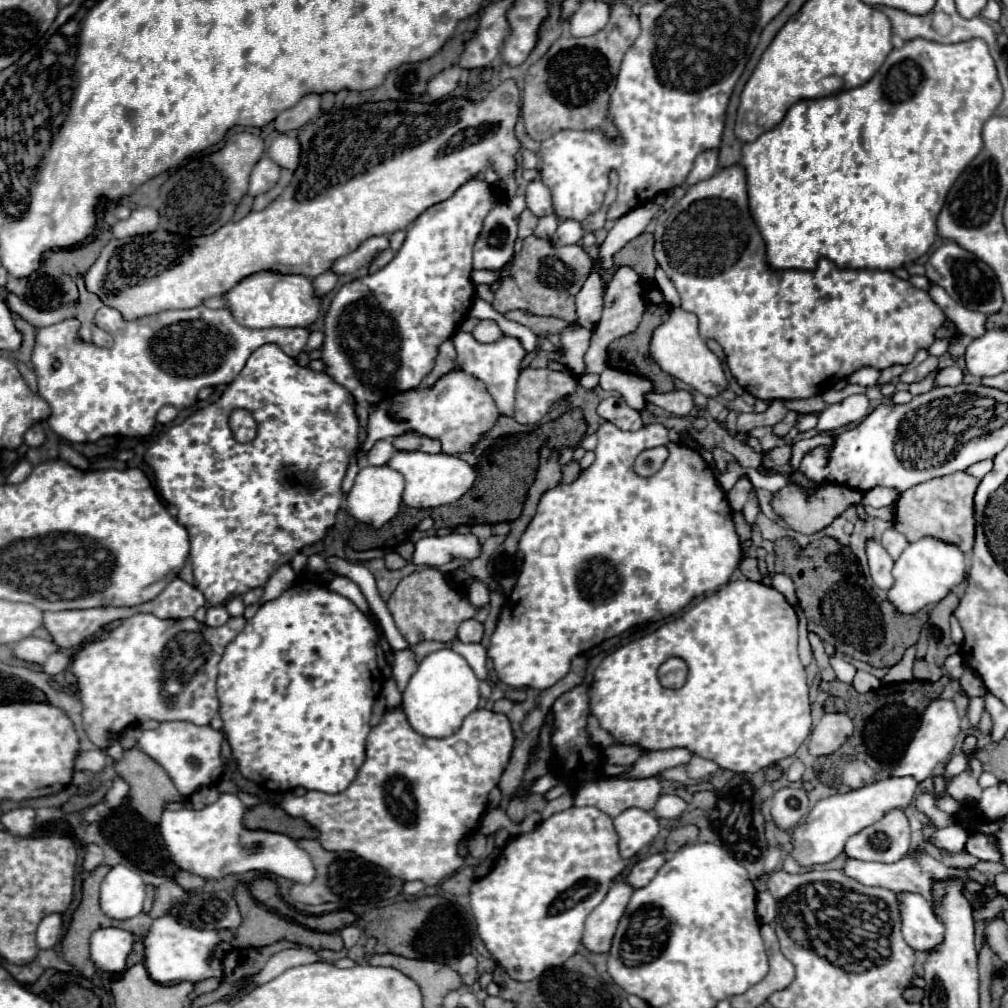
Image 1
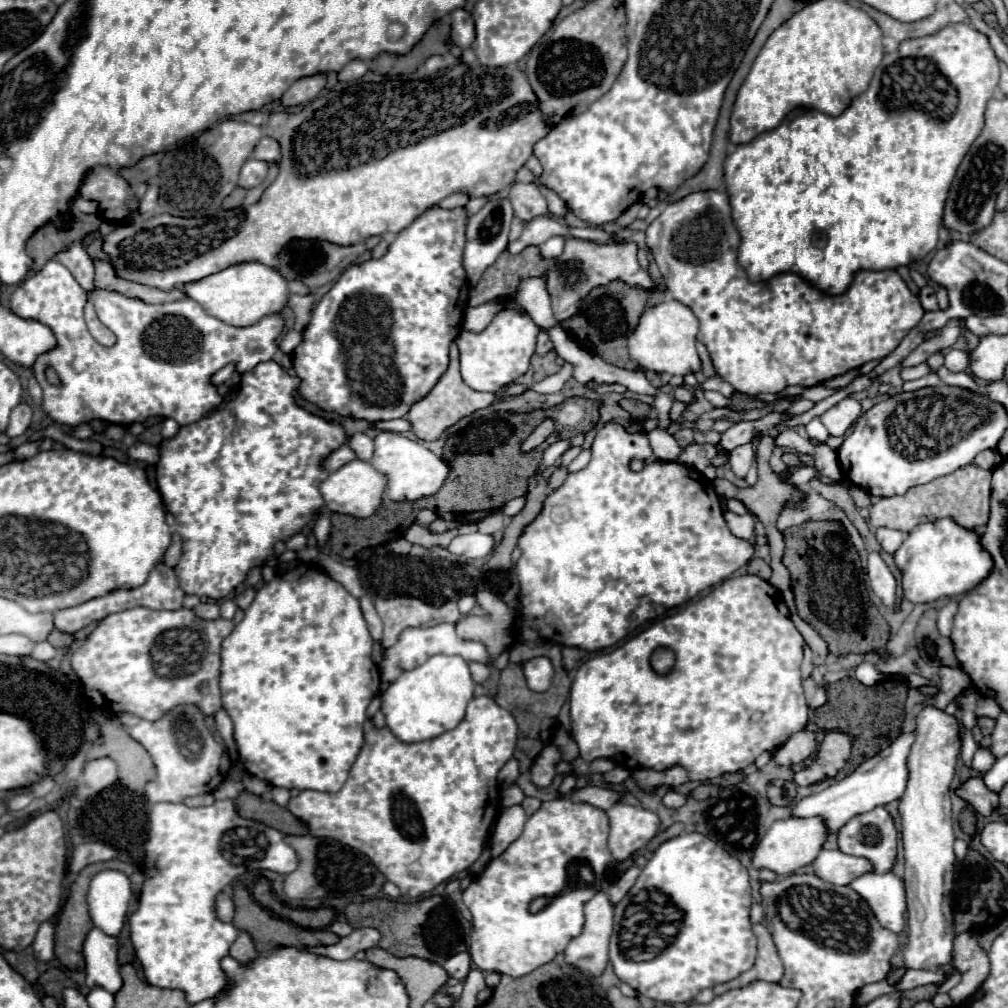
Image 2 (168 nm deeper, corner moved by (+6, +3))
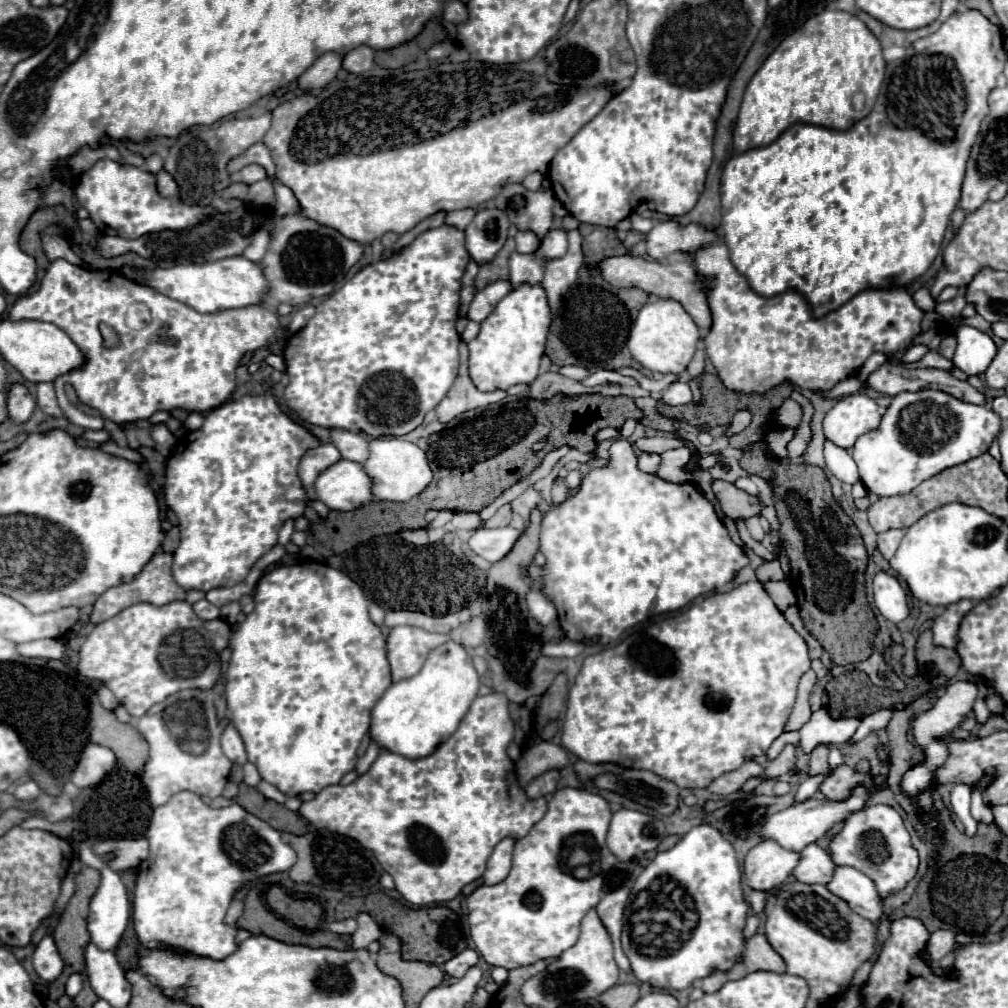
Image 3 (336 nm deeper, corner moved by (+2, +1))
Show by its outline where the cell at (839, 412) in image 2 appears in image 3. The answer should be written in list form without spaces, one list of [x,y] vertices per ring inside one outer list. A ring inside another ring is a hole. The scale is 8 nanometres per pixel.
[[[865,392],[843,396],[825,416],[823,432],[825,438],[841,448],[851,448],[855,440],[875,430],[881,422],[879,406]]]

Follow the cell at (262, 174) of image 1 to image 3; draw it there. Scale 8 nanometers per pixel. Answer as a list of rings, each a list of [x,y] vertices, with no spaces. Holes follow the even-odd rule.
[[[249,164],[249,166],[245,166],[245,168],[239,170],[237,178],[239,178],[243,184],[255,184],[255,182],[267,178],[267,174],[265,174],[265,170],[263,170],[261,166],[257,166],[257,164]]]

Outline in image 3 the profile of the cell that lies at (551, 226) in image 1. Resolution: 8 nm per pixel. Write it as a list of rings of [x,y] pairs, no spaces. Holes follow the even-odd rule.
[[[521,230],[521,232],[517,232],[515,238],[517,238],[517,252],[523,252],[523,254],[535,252],[541,244],[541,236],[537,236],[531,230]]]

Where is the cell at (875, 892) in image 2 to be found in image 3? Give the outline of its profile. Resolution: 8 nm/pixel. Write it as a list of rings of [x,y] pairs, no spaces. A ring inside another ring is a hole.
[[[837,866],[833,880],[827,884],[827,888],[839,898],[847,900],[851,910],[861,914],[863,918],[871,922],[881,922],[885,918],[885,902],[877,894],[877,886],[873,886],[873,880],[859,870],[853,870],[849,866]]]

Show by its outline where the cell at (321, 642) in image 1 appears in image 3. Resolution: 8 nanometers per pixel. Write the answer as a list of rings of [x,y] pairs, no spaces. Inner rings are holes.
[[[295,564],[295,566],[281,566],[271,572],[267,572],[259,584],[257,592],[253,596],[255,600],[255,610],[247,614],[245,622],[239,624],[239,628],[233,632],[229,640],[231,648],[231,660],[229,660],[229,670],[227,670],[227,684],[225,684],[225,698],[227,698],[227,708],[231,712],[233,726],[239,730],[245,750],[249,756],[249,762],[257,766],[261,778],[273,786],[277,786],[283,794],[287,796],[297,796],[301,792],[321,792],[323,788],[331,784],[339,784],[341,778],[351,772],[357,764],[357,748],[369,730],[371,722],[371,710],[375,702],[383,696],[383,692],[391,686],[391,674],[389,674],[389,662],[385,656],[385,640],[381,630],[371,622],[369,612],[367,612],[367,598],[363,590],[341,570],[329,568],[325,564]]]

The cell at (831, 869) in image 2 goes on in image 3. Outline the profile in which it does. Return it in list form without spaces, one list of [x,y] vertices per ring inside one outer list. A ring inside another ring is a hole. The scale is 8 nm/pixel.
[[[809,844],[805,850],[801,850],[801,862],[793,870],[793,874],[799,882],[827,884],[829,878],[833,878],[835,868],[837,864],[833,862],[833,858],[829,858],[827,850],[817,844]]]

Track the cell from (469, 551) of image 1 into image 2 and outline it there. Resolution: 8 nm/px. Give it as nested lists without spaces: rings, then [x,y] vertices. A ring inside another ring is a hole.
[[[481,532],[457,536],[449,544],[449,550],[453,554],[465,558],[485,558],[493,548],[495,548],[495,538],[491,534],[481,534]]]

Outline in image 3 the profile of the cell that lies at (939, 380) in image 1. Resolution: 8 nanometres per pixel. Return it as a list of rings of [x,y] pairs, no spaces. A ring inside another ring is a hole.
[[[959,326],[955,336],[957,350],[953,356],[953,364],[967,376],[983,374],[997,352],[995,342],[987,334],[969,326]]]

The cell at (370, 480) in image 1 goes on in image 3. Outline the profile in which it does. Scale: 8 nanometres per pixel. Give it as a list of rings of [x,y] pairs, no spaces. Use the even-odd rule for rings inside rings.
[[[339,460],[329,466],[315,482],[317,498],[331,510],[351,512],[373,500],[373,482],[363,466],[351,460]]]

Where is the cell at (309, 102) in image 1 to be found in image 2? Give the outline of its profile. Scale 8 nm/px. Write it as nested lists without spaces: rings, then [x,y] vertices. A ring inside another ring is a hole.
[[[313,74],[313,76],[299,78],[299,80],[293,82],[293,86],[283,94],[283,98],[281,98],[283,106],[307,104],[309,100],[317,98],[317,94],[323,90],[325,82],[327,82],[327,74]]]

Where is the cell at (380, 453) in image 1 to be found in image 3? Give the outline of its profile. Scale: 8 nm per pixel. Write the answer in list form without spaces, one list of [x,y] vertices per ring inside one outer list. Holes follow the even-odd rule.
[[[333,430],[333,444],[341,450],[345,460],[365,462],[365,458],[369,458],[369,440],[363,434]]]

